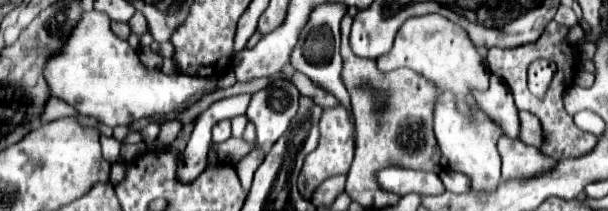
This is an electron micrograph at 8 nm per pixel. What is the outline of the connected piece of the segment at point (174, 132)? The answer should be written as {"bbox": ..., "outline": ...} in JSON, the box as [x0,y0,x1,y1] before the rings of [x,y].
{"bbox":[158,122,182,146],"outline":[[[180,122],[162,124],[162,126],[160,126],[160,134],[158,134],[158,142],[162,142],[164,146],[170,146],[170,144],[176,140],[176,136],[178,136],[180,130],[182,130]]]}

